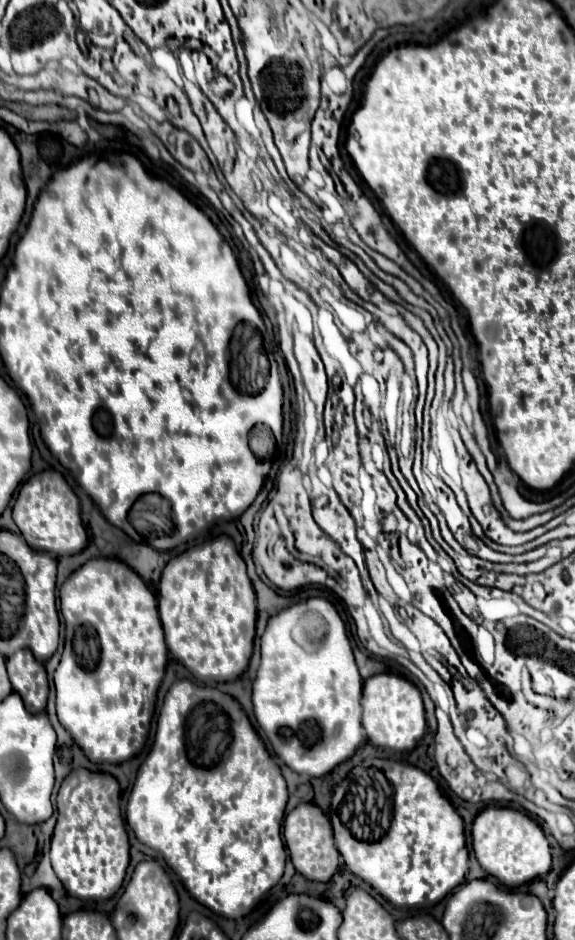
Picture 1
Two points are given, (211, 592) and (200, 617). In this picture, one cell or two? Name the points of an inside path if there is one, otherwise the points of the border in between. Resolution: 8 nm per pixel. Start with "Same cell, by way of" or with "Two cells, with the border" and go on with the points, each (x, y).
Same cell, by way of (203, 604)

